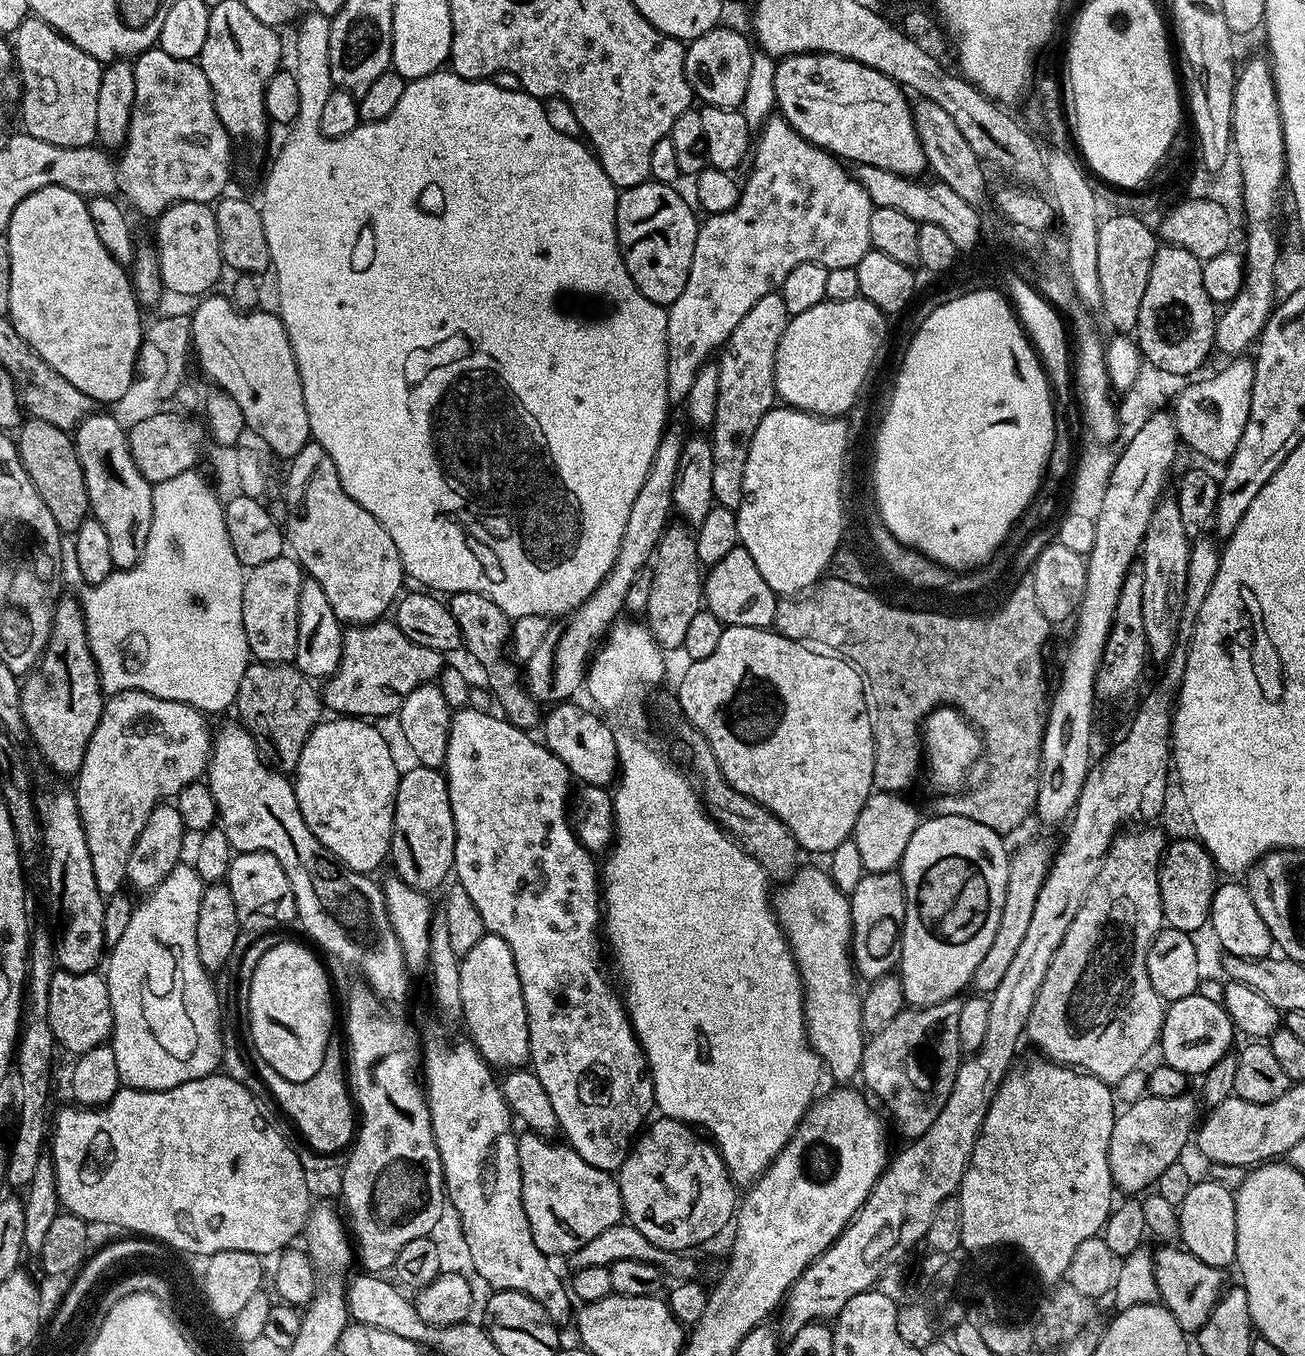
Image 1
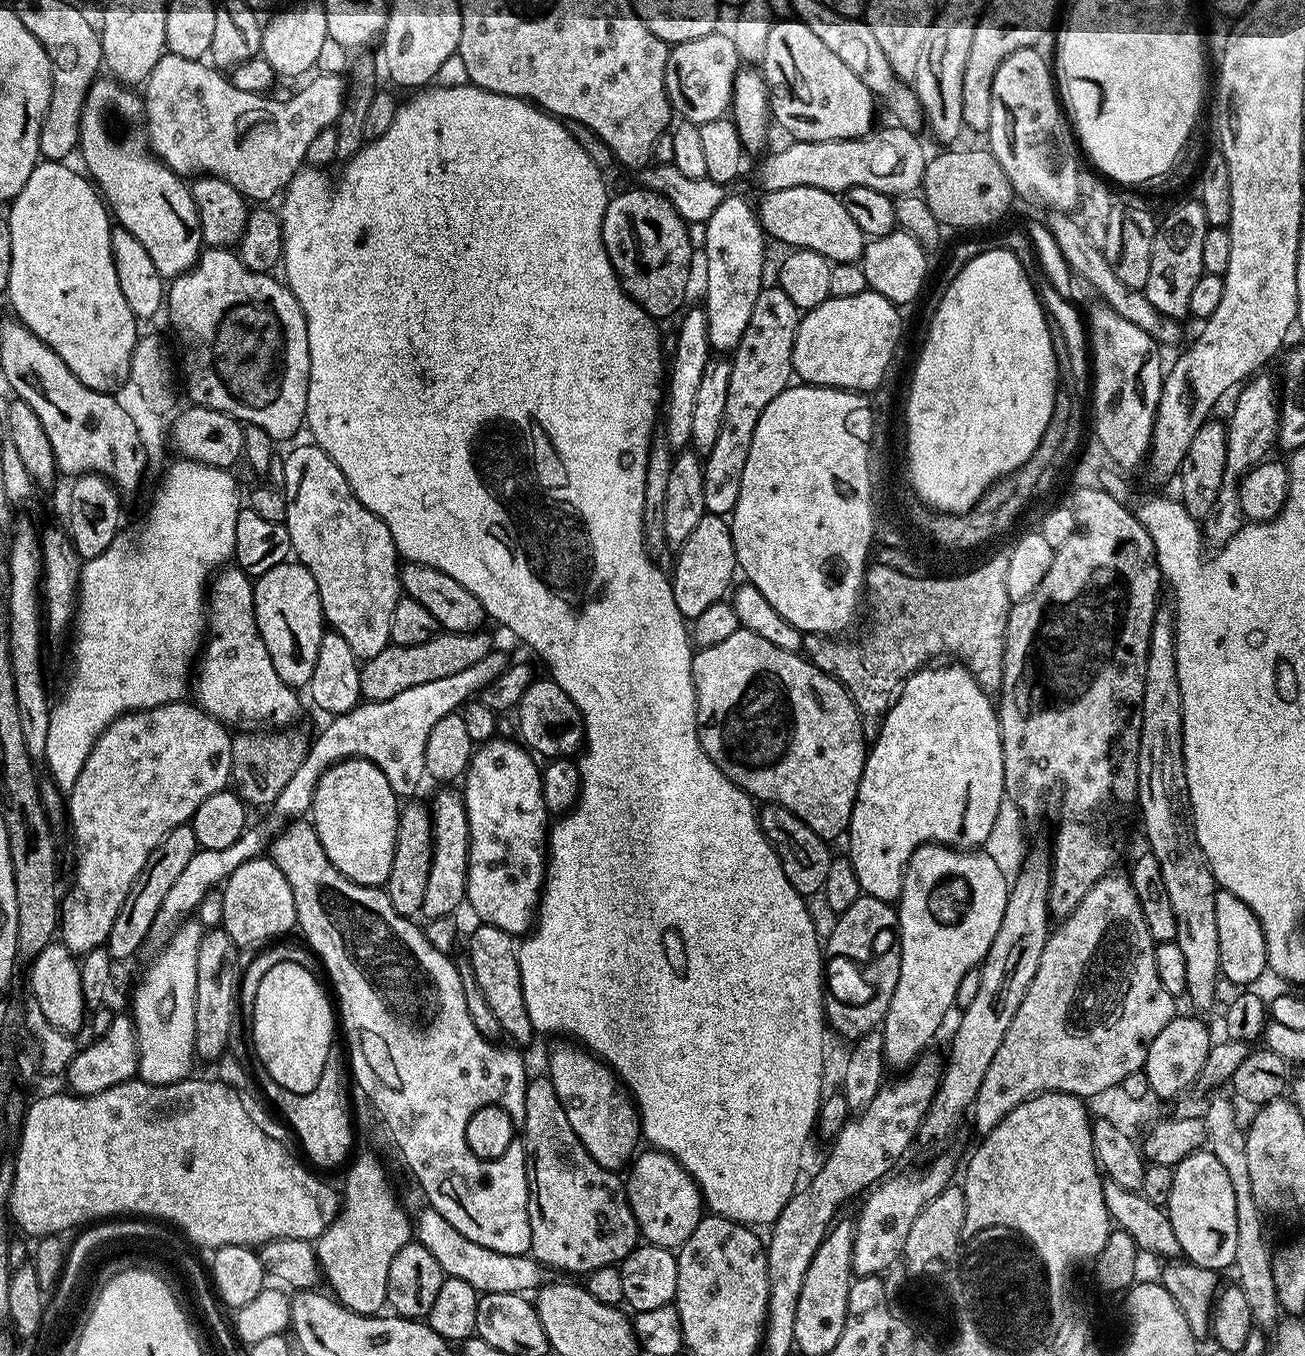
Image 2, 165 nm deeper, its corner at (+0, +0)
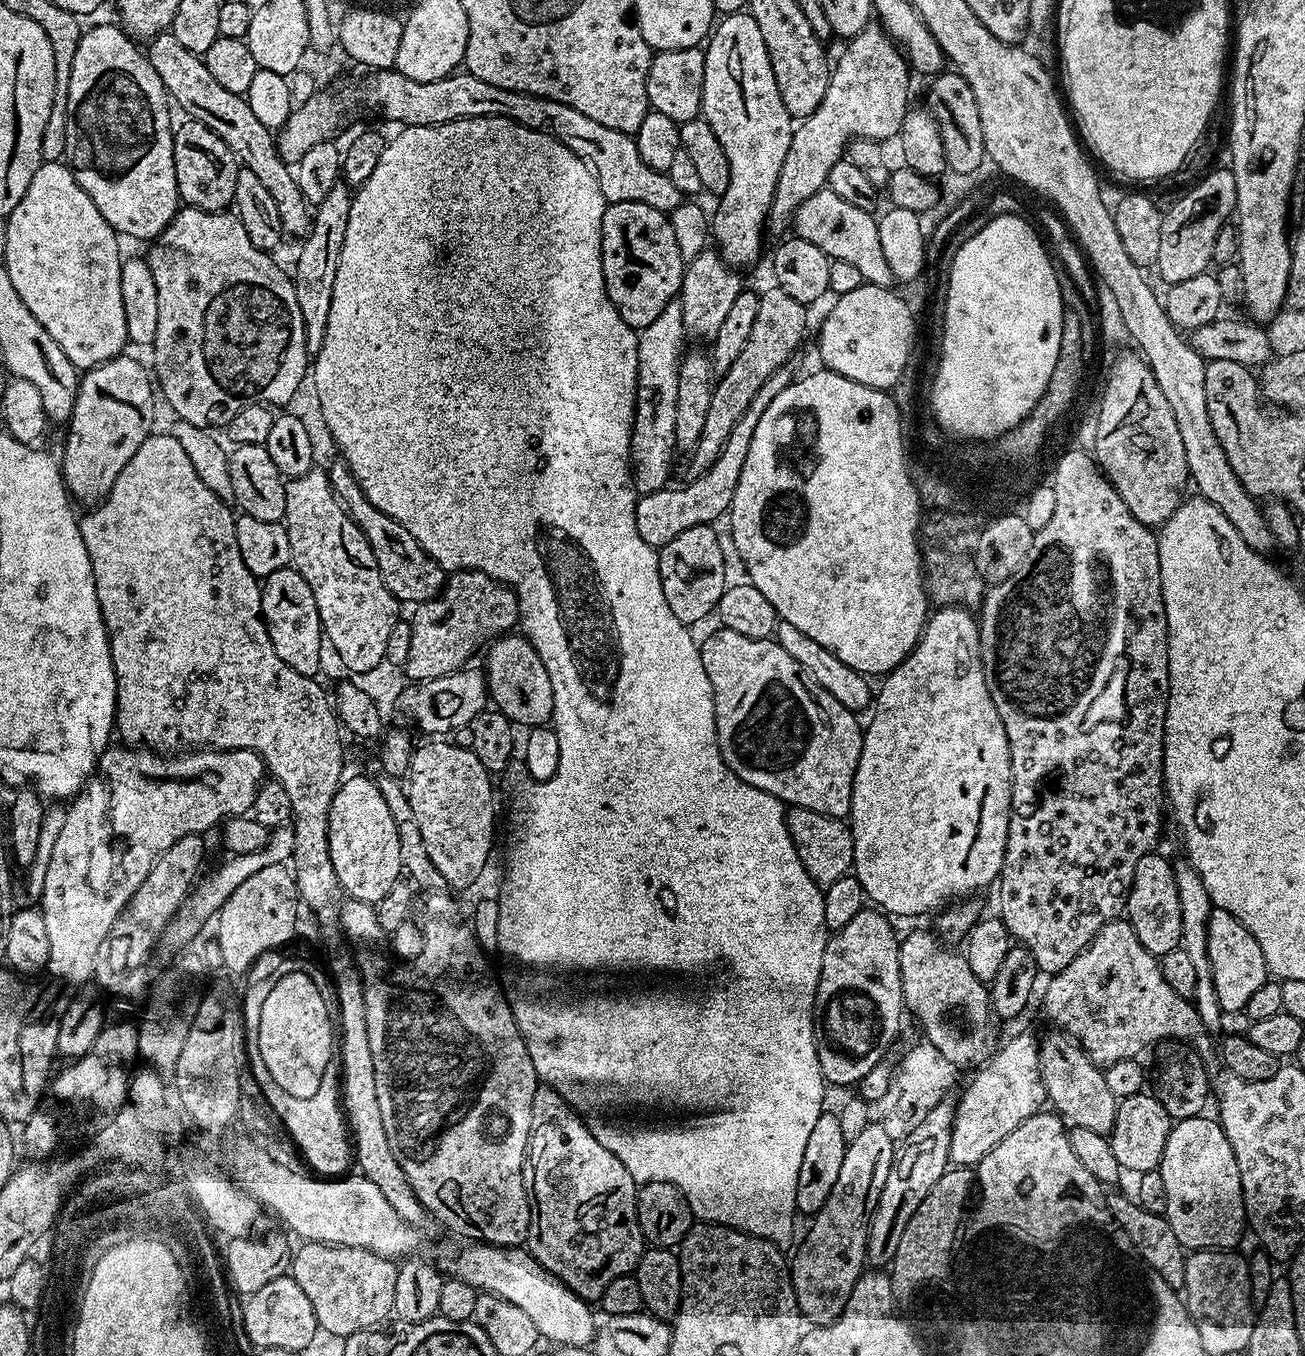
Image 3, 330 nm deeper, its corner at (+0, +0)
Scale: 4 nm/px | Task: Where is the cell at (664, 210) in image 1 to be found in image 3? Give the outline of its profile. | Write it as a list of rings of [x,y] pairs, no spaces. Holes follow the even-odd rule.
[[[642,202],[608,204],[602,214],[602,274],[610,302],[637,330],[650,326],[672,300],[677,299],[686,262],[674,238],[674,226],[665,213]]]

